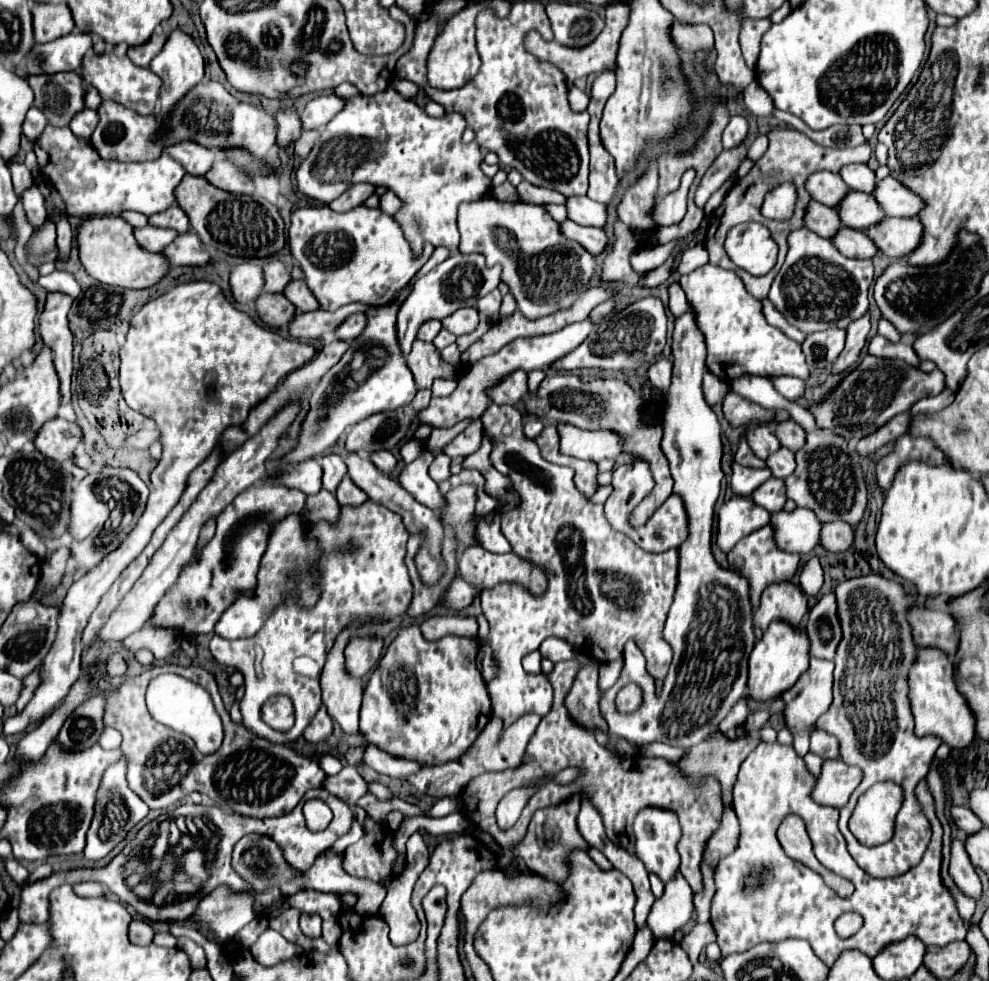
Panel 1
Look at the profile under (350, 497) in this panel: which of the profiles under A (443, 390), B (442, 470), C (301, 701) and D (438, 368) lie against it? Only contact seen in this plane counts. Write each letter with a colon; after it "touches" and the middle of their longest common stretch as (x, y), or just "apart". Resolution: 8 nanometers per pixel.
A: apart
B: apart
C: touches (354, 506)
D: apart

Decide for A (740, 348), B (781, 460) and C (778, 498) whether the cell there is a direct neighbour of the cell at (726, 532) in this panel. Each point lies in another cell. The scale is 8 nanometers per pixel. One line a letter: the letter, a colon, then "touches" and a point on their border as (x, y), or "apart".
A: apart
B: apart
C: touches (760, 505)

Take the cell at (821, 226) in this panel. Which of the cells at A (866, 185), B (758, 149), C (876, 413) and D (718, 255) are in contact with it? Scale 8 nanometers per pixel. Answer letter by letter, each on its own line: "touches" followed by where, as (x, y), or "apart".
A: apart
B: apart
C: apart
D: touches (806, 212)

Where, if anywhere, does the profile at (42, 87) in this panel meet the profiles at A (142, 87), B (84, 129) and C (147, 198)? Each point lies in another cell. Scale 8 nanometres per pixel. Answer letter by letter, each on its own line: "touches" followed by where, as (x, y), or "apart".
A: touches (82, 78)
B: touches (75, 115)
C: touches (57, 125)

